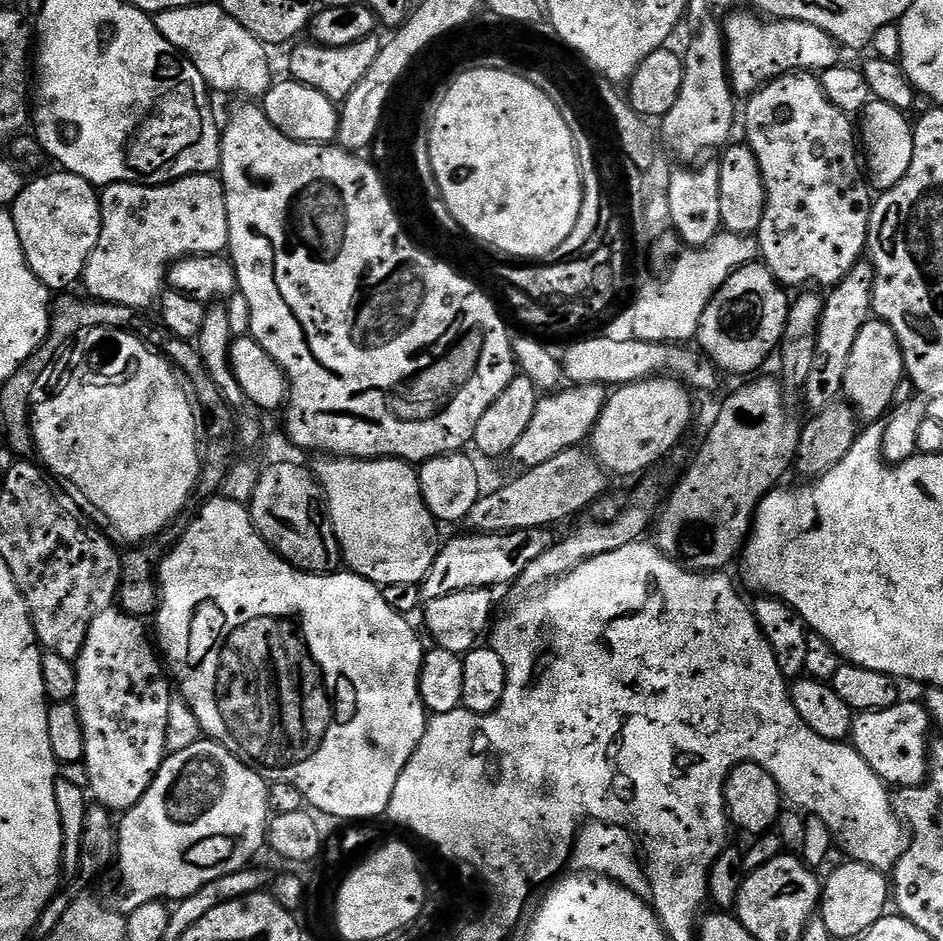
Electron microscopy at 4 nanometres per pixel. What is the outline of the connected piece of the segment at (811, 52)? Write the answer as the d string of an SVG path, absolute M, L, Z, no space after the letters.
M733 11L729 15L733 16L722 24L728 57L728 78L737 97L747 98L779 76L793 72L819 74L841 63L840 45L830 34L818 30L818 26L797 20L761 18L751 11L740 11Z

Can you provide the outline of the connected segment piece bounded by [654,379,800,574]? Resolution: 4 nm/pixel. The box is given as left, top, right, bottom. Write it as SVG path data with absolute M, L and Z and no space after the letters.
M772 380L744 382L737 392L732 392L724 400L700 453L692 460L688 473L676 484L672 497L663 501L654 524L654 543L665 556L689 570L702 573L727 569L727 564L741 555L744 541L752 530L752 518L762 498L781 483L788 468L793 467L800 441L800 428L792 421L788 408L784 405L786 392Z

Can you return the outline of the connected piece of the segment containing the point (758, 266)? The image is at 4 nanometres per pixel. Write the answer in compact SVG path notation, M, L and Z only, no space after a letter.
M762 262L744 264L722 287L714 294L712 301L706 306L706 310L700 319L698 341L702 347L703 355L707 356L721 373L733 372L740 378L748 378L756 372L768 360L768 355L775 353L780 347L780 341L784 339L784 327L788 321L788 309L790 296L777 282L774 274Z

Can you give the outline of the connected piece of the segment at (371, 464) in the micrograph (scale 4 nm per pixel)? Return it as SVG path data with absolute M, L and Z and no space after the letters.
M320 458L317 460L320 461L316 464L314 476L322 489L322 495L326 501L328 519L332 521L332 529L336 535L337 542L340 544L343 563L351 571L355 572L357 576L366 578L371 584L377 586L393 584L394 582L414 582L419 584L421 580L424 580L438 551L438 539L436 540L438 522L430 514L430 510L420 493L420 478L417 469L402 460L349 460L347 458Z

